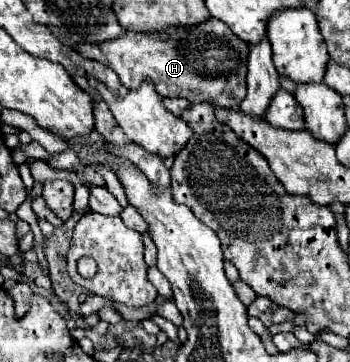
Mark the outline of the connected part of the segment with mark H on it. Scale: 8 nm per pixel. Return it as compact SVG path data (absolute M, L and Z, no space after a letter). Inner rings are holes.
M206 19L198 25L178 25L178 27L166 27L160 33L132 33L128 31L122 37L108 39L102 43L94 45L76 45L76 51L82 53L84 57L90 57L94 61L102 61L110 69L116 71L120 77L122 85L126 89L138 89L142 79L150 79L156 85L156 91L162 97L184 97L190 103L214 103L222 107L232 107L236 109L242 99L246 97L246 53L248 53L248 43L236 37L226 23L220 19Z

